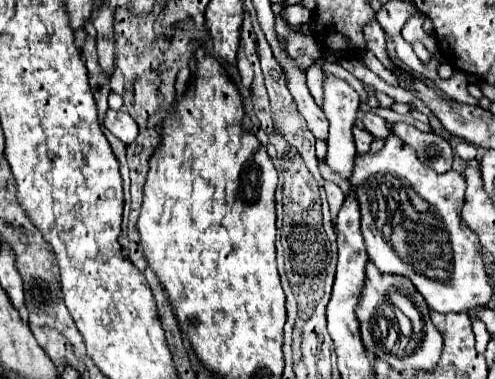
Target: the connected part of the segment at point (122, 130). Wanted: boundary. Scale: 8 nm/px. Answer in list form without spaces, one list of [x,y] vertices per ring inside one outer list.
[[[108,110],[104,116],[104,128],[110,130],[124,144],[130,144],[138,136],[138,126],[136,126],[134,118],[124,110],[120,110],[120,112]]]

